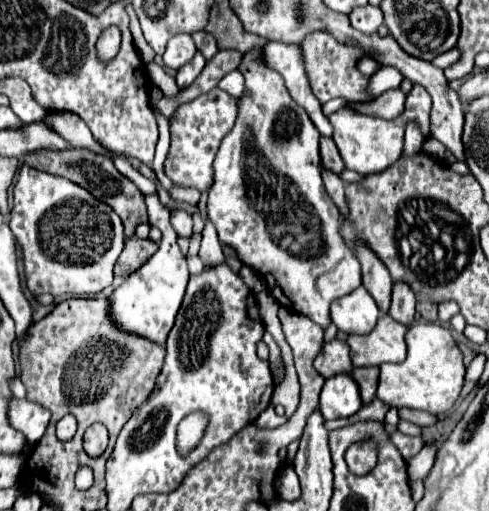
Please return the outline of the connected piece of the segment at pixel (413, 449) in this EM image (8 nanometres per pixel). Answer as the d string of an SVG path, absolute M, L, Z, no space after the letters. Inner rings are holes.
M394 432L394 434L390 434L390 440L392 440L392 444L400 450L400 454L404 456L404 460L410 460L414 454L418 454L420 450L422 450L422 446L424 446L424 438L422 436L418 436L418 438L410 438L410 436L404 436L402 432Z

